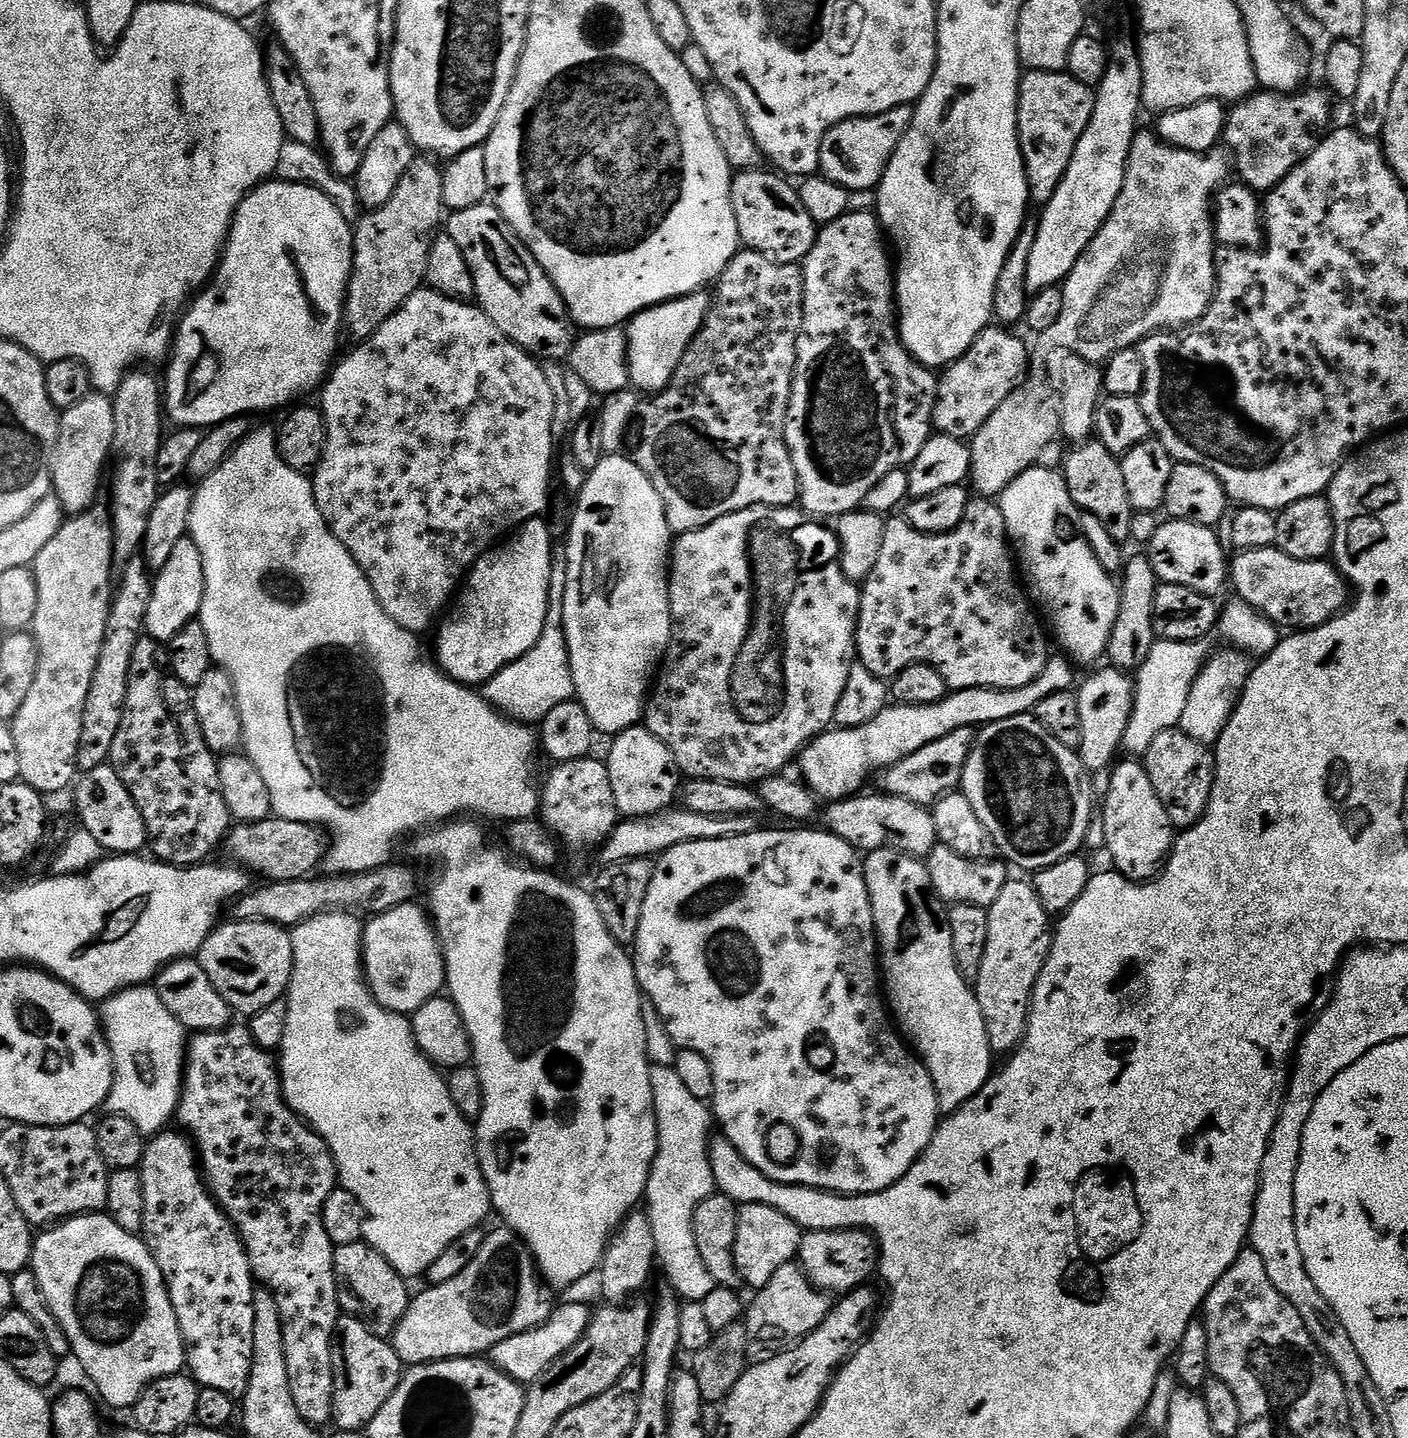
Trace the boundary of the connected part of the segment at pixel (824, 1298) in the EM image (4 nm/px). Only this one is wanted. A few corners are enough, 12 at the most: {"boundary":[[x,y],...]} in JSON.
{"boundary":[[799,1263],[746,1308],[749,1341],[783,1352],[832,1313]]}

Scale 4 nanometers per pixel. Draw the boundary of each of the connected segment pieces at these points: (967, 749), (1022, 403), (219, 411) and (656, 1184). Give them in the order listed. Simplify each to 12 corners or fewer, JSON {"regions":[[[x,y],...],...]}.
{"regions":[[[973,729],[954,730],[883,773],[883,791],[935,805],[961,787]],[[1030,364],[971,437],[970,484],[998,498],[1057,439],[1052,372]],[[244,199],[162,380],[173,425],[287,409],[337,359],[353,225]],[[650,1067],[658,1146],[646,1193],[657,1265],[684,1302],[717,1288],[694,1242],[716,1192],[714,1116]]]}

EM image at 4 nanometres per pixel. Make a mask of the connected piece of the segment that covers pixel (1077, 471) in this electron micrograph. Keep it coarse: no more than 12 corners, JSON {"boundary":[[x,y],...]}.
{"boundary":[[1093,438],[1062,475],[1081,513],[1132,540],[1130,494],[1118,456]]}

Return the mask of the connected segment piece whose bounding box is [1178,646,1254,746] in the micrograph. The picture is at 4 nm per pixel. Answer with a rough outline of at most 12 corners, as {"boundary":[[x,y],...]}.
{"boundary":[[1224,646],[1205,660],[1180,729],[1215,745],[1253,667]]}

